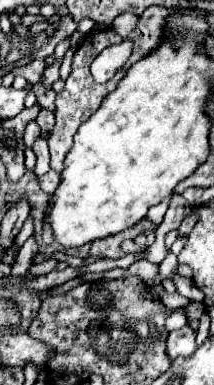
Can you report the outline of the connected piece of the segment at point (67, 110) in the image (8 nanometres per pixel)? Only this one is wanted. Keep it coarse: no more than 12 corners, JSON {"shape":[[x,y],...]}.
{"shape":[[91,30],[73,56],[57,94],[51,168],[59,176],[73,134],[117,80],[97,84],[89,66],[121,42],[113,30]]}

